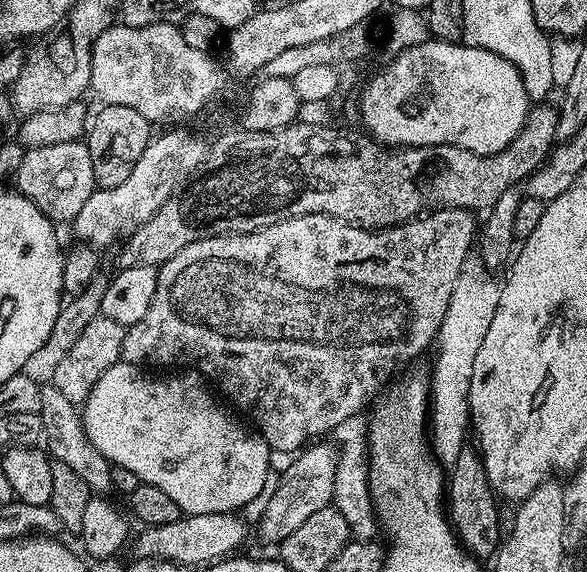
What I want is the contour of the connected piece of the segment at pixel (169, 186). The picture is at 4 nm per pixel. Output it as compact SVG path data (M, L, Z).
M170 131L166 135L157 134L146 145L134 173L117 187L102 187L92 192L91 197L70 224L70 230L77 235L81 244L95 249L108 247L116 235L123 236L137 225L145 223L168 199L177 194L199 172L208 154L209 144L184 131Z

